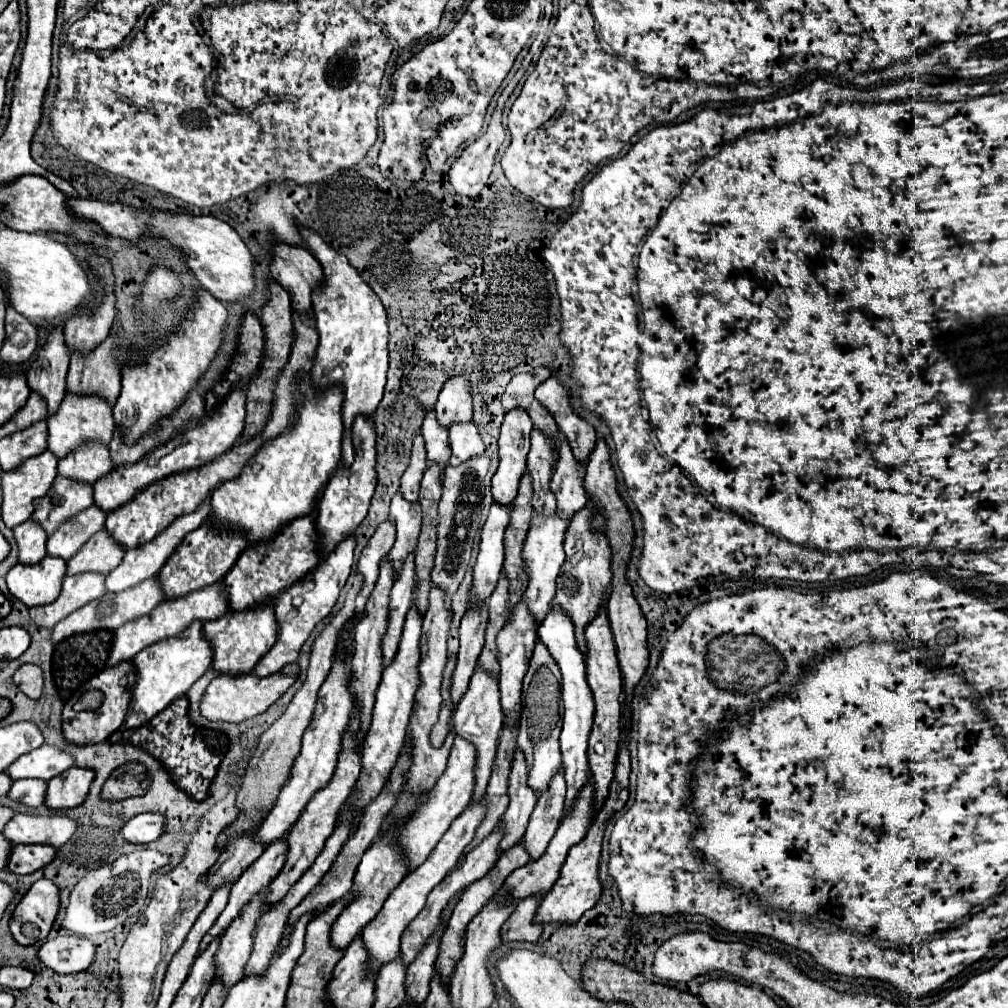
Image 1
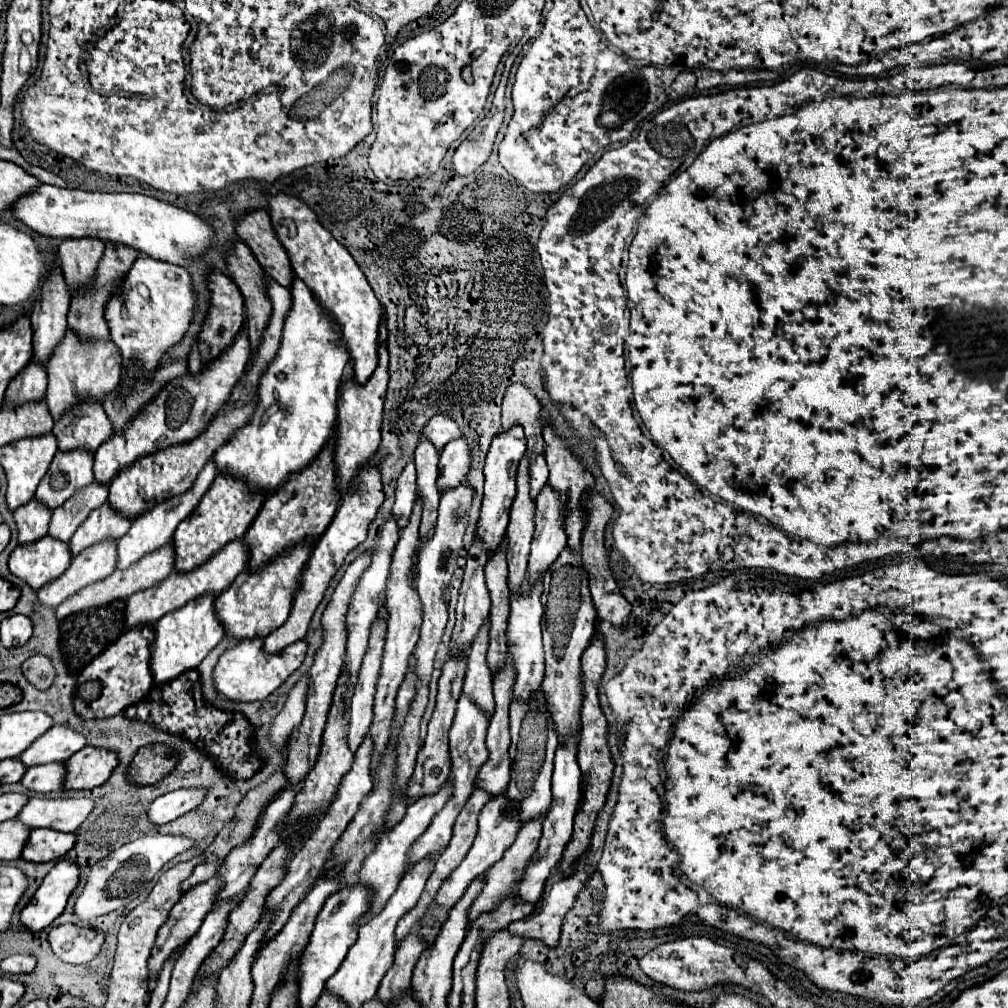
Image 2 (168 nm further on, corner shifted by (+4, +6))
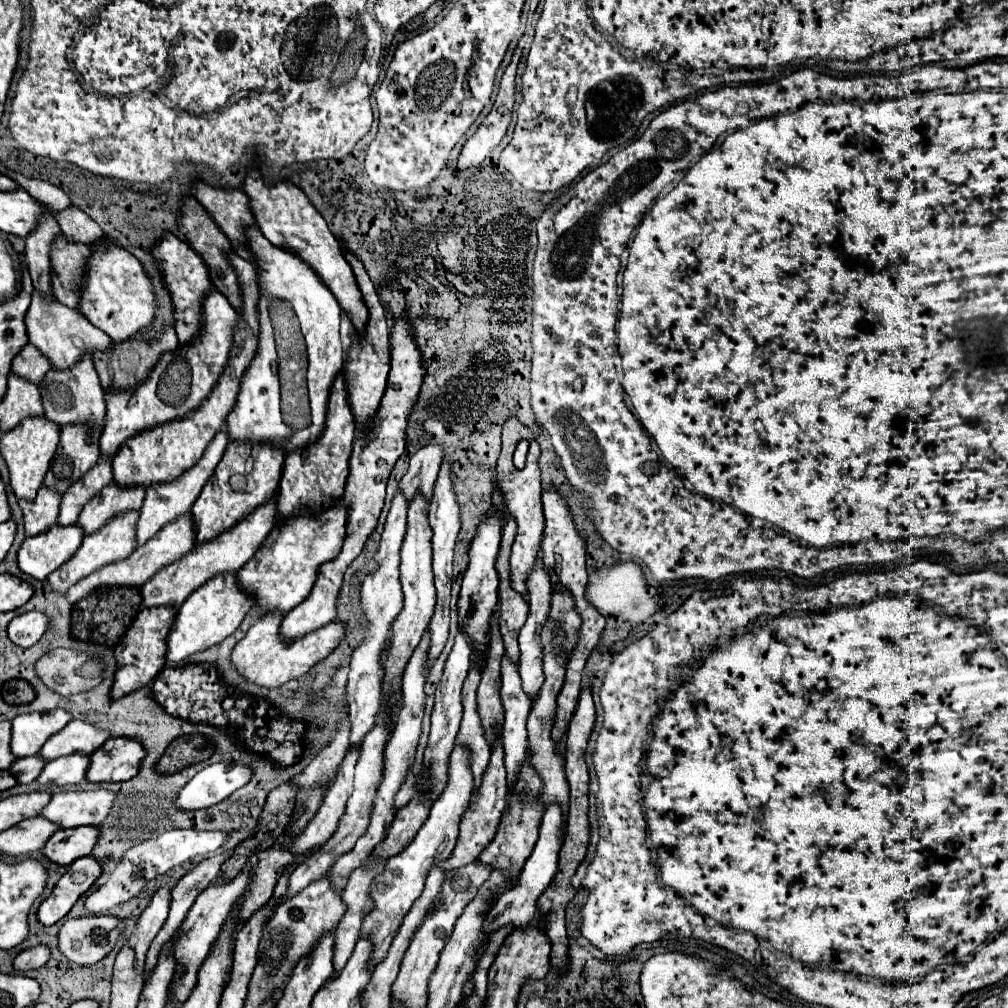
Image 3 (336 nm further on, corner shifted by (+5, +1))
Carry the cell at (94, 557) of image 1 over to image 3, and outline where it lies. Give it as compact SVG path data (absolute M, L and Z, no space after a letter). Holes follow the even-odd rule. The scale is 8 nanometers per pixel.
M111 482L89 504L85 504L77 524L83 534L93 534L105 526L105 522L121 516L129 510L139 510L145 498L145 488L119 488Z

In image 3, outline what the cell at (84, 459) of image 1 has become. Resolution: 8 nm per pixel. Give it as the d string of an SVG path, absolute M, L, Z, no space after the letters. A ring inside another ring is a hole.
M83 356L75 368L69 368L63 372L49 370L49 374L41 382L39 390L41 390L41 398L43 398L45 416L49 420L53 420L55 424L59 424L61 428L65 424L87 424L93 428L103 428L105 410L107 410L105 392L99 386L99 378L93 368L93 360L89 356Z

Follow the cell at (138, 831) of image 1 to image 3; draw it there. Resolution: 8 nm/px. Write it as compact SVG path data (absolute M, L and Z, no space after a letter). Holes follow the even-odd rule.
M229 762L211 764L197 772L189 784L177 794L175 808L191 812L201 808L211 808L231 796L237 788L245 786L251 778L247 766L233 766Z

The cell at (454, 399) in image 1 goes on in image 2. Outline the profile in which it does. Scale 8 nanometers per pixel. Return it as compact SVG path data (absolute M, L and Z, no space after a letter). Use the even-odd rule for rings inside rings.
M442 415L430 419L430 423L422 431L422 437L426 437L438 451L442 451L450 439L458 439L458 435L460 435L458 425L450 417Z

